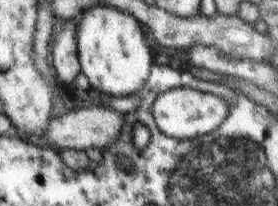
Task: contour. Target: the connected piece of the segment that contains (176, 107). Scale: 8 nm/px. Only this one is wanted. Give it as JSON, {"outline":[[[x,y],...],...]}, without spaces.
{"outline":[[[178,87],[158,94],[152,105],[156,126],[170,138],[197,138],[217,129],[229,113],[228,102],[215,94]]]}

